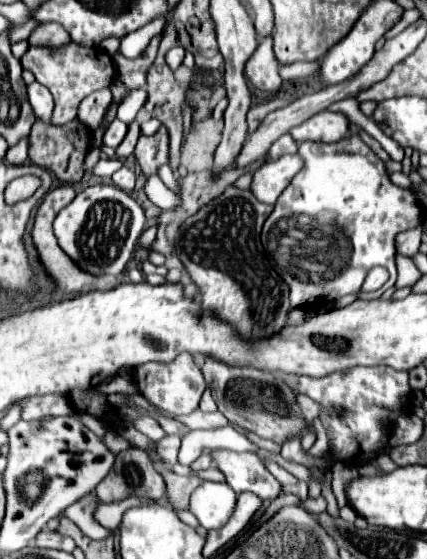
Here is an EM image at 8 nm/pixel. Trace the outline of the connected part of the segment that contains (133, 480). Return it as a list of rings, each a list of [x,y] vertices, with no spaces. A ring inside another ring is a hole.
[[[129,448],[117,454],[111,474],[103,482],[99,482],[95,492],[99,494],[101,502],[119,502],[119,500],[125,500],[127,496],[149,496],[153,500],[159,500],[165,496],[165,482],[163,482],[163,476],[155,470],[147,452],[143,452],[141,448]]]

